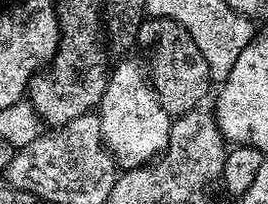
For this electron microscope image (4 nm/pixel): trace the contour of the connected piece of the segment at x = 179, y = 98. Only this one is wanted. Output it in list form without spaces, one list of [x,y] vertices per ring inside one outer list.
[[[168,18],[143,19],[139,26],[137,43],[150,44],[150,64],[148,60],[148,79],[154,88],[160,106],[171,118],[183,116],[186,112],[193,112],[206,96],[206,91],[212,87],[208,62],[204,62],[204,54],[200,54],[200,46],[192,42],[188,30]]]

